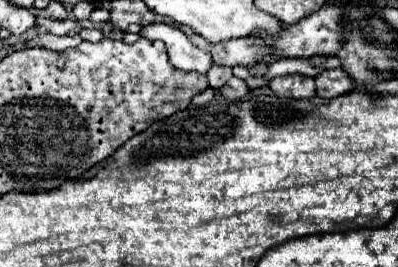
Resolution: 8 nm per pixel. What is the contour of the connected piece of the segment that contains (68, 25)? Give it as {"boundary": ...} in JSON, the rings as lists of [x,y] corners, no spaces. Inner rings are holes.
{"boundary":[[[36,17],[36,26],[44,26],[48,31],[54,35],[62,36],[69,34],[72,30],[76,34],[79,34],[82,31],[78,20],[69,20],[56,21],[44,17]]]}

